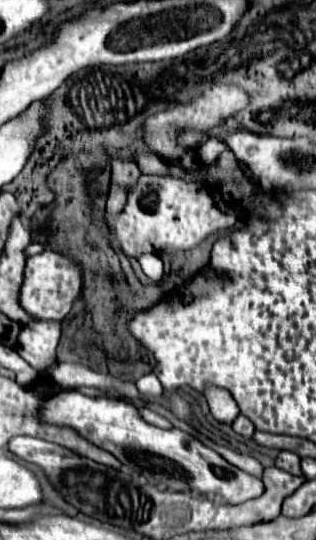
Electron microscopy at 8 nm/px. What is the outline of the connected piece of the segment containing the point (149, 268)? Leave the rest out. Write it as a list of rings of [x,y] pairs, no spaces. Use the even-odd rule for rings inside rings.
[[[142,254],[138,256],[138,264],[142,268],[142,272],[152,280],[152,282],[158,282],[164,274],[162,270],[162,260],[158,256],[150,256],[150,254]]]

